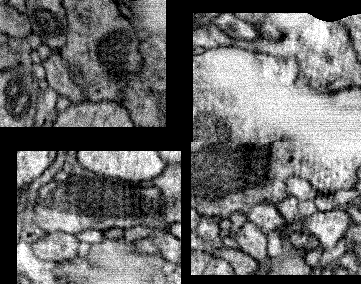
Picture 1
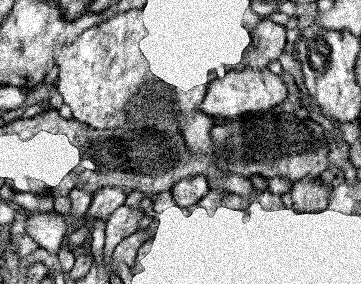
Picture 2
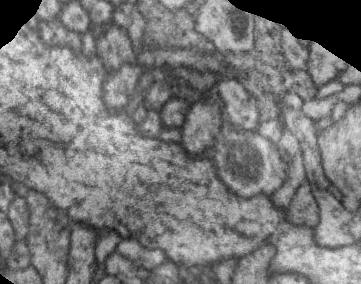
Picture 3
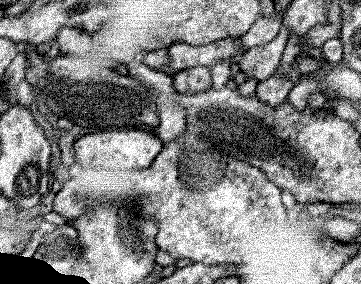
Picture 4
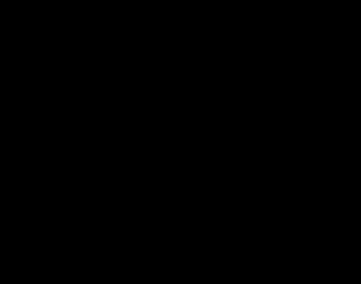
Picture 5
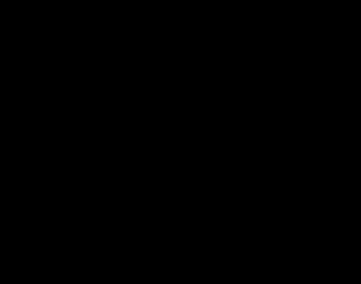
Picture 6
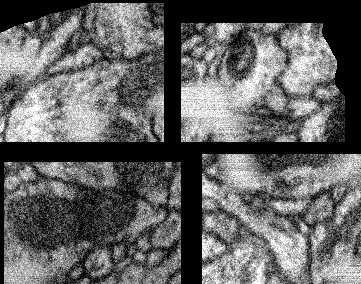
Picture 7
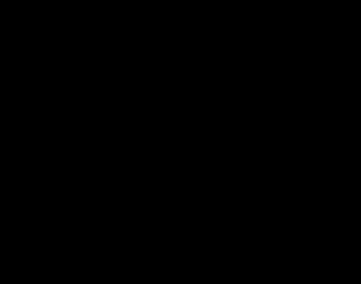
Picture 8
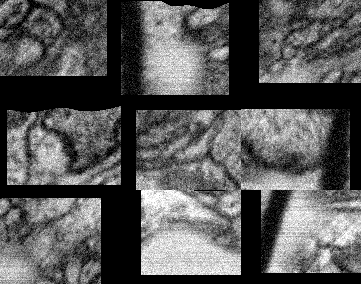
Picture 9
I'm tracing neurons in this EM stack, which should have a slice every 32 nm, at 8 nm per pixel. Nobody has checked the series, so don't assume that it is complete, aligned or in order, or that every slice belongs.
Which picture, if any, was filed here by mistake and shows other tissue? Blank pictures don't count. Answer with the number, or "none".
3

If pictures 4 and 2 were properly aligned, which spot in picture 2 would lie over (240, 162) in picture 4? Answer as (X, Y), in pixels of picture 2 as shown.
(116, 128)

